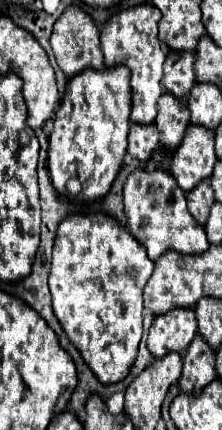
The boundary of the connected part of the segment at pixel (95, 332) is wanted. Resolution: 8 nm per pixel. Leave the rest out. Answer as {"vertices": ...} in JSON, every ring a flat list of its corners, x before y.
{"vertices":[[101,213,87,217,71,215,69,219,65,219,65,223,61,223,53,247,49,273,53,313,71,343,79,349,89,369,103,385,125,379,137,359,137,347,143,335,143,287,151,273,153,261,145,255,145,249,113,217]]}

